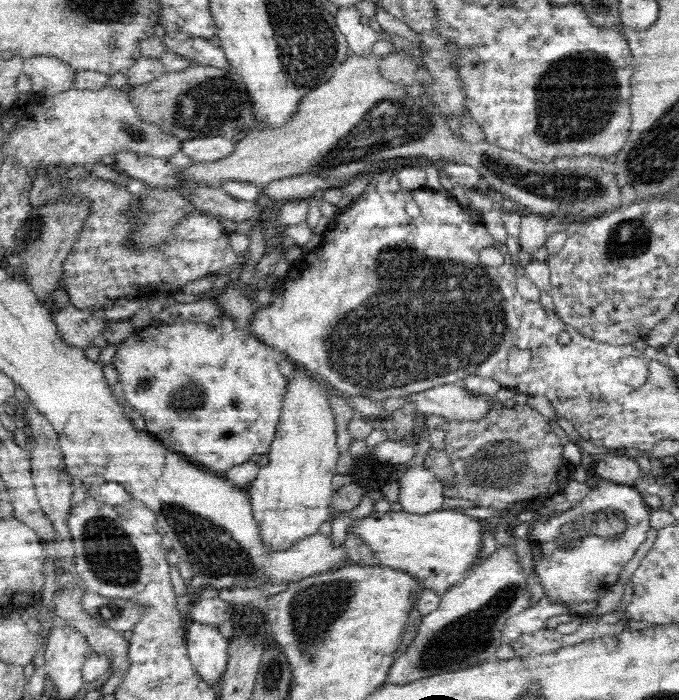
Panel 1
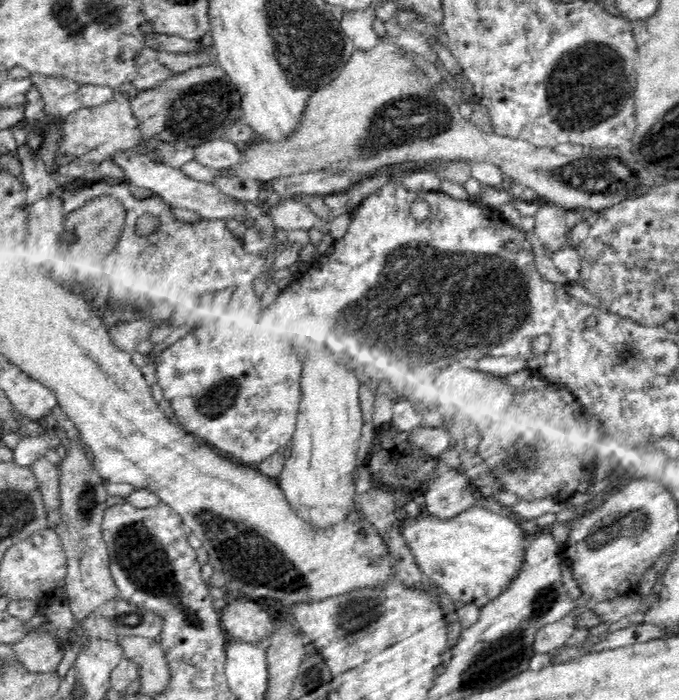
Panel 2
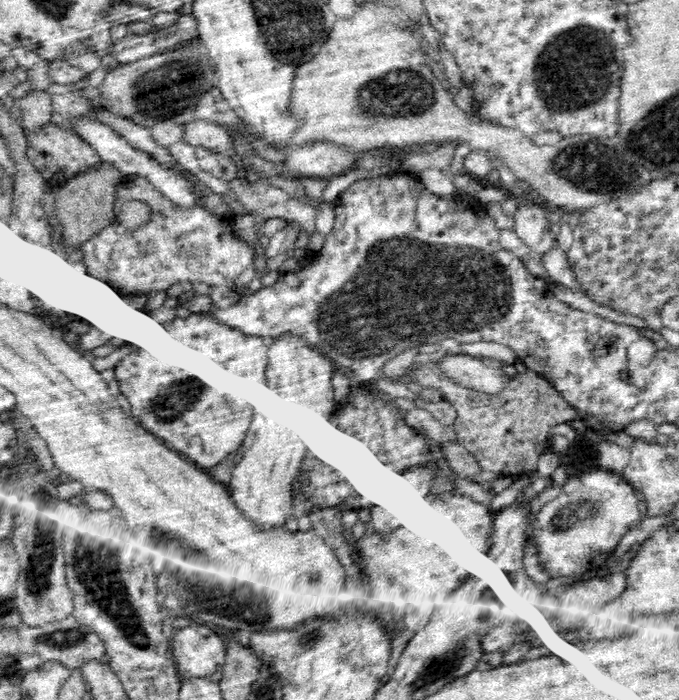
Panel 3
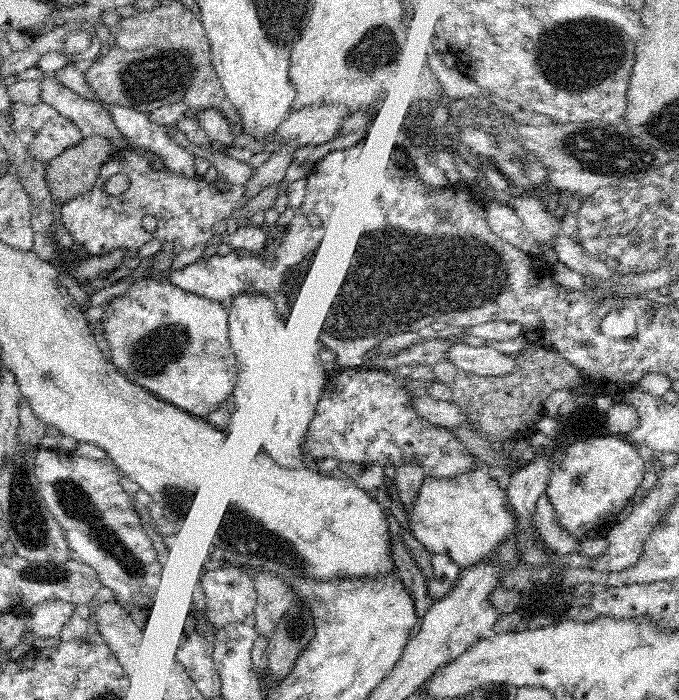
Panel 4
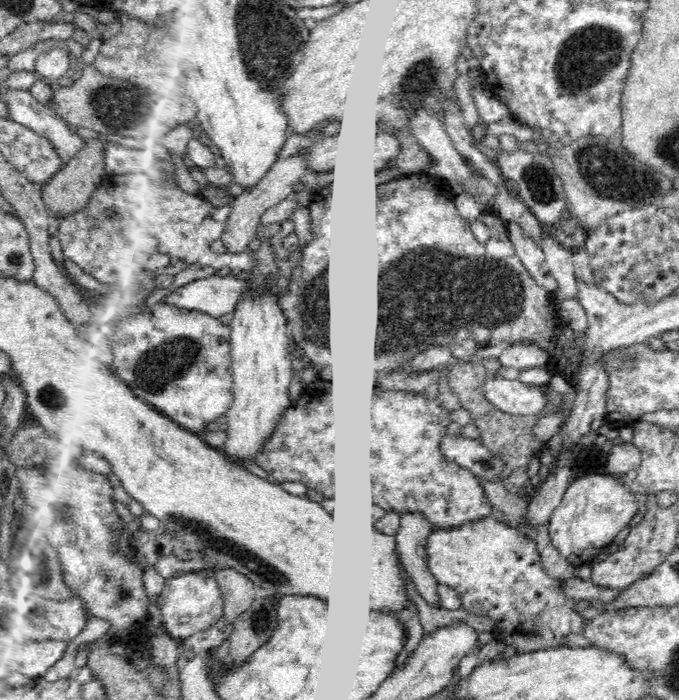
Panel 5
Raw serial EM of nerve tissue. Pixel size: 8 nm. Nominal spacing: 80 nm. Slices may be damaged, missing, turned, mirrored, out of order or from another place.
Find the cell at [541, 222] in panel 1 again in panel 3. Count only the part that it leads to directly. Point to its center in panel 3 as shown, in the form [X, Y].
[532, 226]

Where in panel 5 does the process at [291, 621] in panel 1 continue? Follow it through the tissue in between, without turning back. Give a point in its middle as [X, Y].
[313, 644]

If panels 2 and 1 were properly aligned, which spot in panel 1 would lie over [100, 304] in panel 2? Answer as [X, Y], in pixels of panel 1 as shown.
[52, 295]

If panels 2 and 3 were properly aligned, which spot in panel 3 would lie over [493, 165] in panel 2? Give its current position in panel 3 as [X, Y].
[476, 154]

